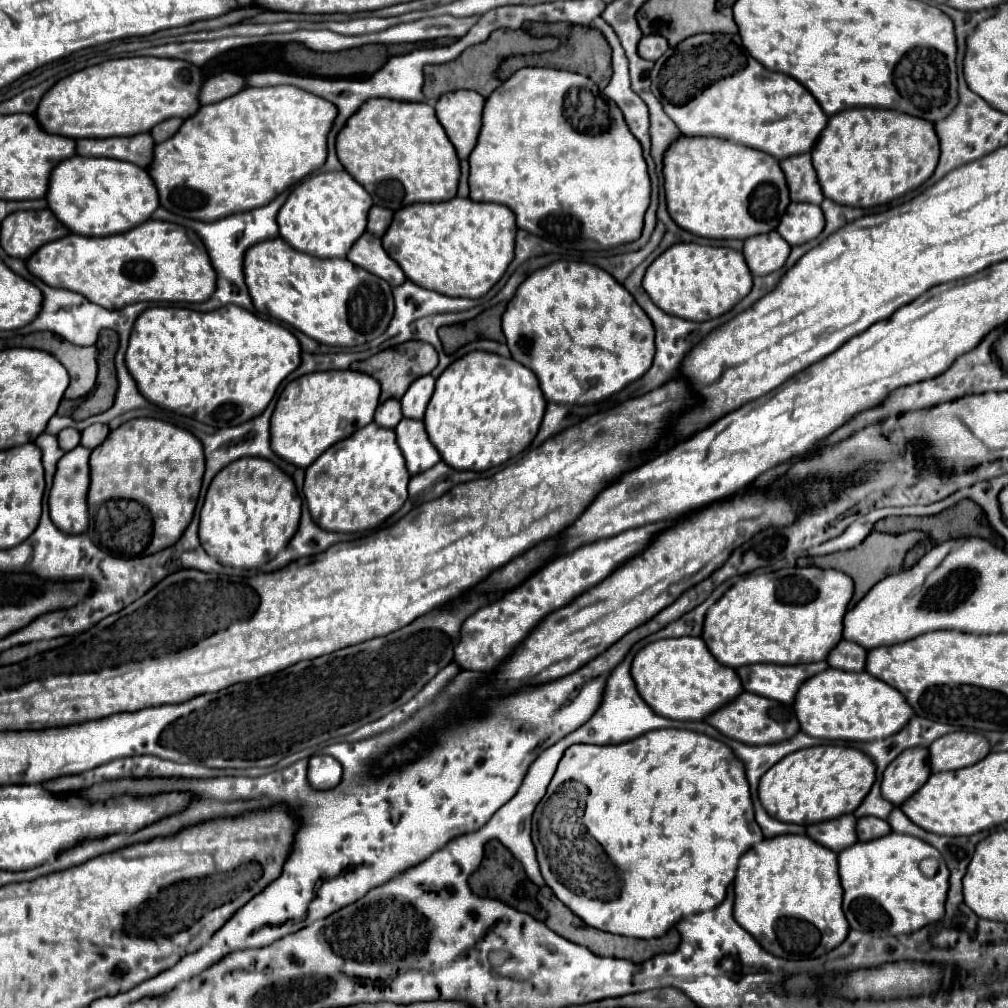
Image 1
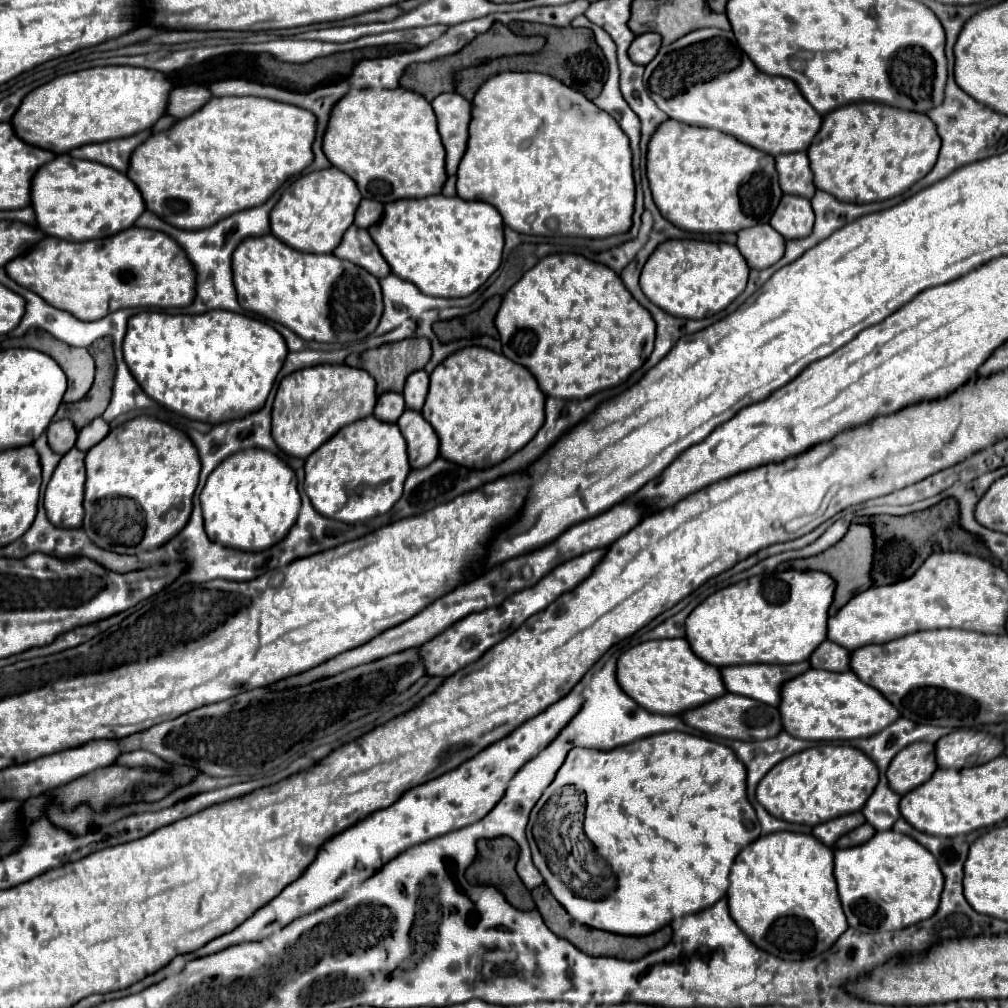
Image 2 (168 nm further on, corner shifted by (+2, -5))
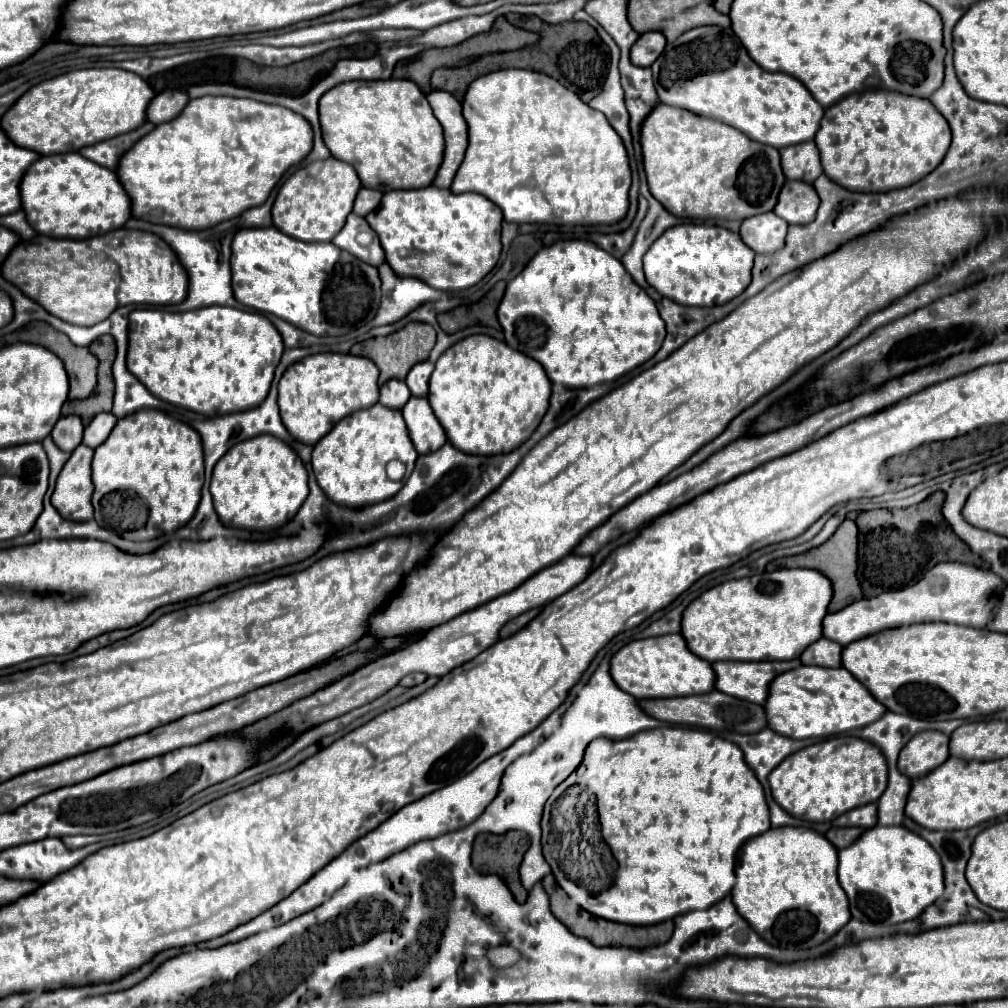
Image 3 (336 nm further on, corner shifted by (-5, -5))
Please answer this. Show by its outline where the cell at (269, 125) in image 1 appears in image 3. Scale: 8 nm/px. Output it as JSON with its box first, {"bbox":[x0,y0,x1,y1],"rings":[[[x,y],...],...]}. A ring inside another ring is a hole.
{"bbox":[116,97,312,229],"rings":[[[200,97],[200,99],[192,99],[190,105],[186,105],[184,113],[168,123],[160,123],[156,125],[156,129],[152,133],[148,133],[146,137],[142,137],[126,155],[124,161],[120,161],[120,169],[116,171],[124,189],[128,191],[130,199],[132,199],[132,215],[140,217],[144,221],[150,223],[164,223],[164,225],[176,225],[180,229],[208,229],[220,221],[232,219],[236,215],[240,215],[242,211],[262,205],[270,191],[276,187],[276,183],[282,179],[282,175],[296,163],[300,163],[310,151],[312,151],[312,125],[300,115],[294,113],[292,109],[280,107],[280,105],[270,105],[270,103],[260,103],[254,99],[236,99],[236,97]]]}

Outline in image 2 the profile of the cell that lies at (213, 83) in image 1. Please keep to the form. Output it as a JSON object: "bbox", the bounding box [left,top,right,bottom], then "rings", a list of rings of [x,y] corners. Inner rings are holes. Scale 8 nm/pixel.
{"bbox":[167,85,211,119],"rings":[[[189,85],[189,87],[173,87],[169,93],[167,115],[175,119],[183,119],[203,107],[211,99],[211,93],[205,87]]]}

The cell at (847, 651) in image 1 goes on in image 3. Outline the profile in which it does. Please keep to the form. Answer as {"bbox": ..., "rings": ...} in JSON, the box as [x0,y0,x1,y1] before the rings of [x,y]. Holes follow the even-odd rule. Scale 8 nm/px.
{"bbox":[800,637,842,667],"rings":[[[826,637],[812,643],[802,655],[800,661],[804,665],[818,665],[818,667],[842,667],[842,645],[830,641]]]}

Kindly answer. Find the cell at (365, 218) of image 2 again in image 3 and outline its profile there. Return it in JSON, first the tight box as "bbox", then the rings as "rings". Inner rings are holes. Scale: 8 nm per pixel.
{"bbox":[354,189,382,217],"rings":[[[360,189],[360,197],[356,197],[356,209],[354,209],[354,213],[360,215],[360,217],[366,217],[368,213],[372,213],[372,211],[378,209],[380,199],[382,199],[382,193],[376,193],[372,189]]]}

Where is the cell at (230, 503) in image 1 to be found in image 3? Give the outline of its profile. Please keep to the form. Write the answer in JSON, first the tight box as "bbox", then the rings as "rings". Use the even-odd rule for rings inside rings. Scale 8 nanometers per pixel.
{"bbox":[210,437,308,531],"rings":[[[252,437],[252,441],[242,441],[234,445],[214,467],[210,493],[214,501],[214,511],[222,525],[246,531],[274,531],[286,525],[302,507],[308,497],[308,475],[302,459],[276,437]]]}

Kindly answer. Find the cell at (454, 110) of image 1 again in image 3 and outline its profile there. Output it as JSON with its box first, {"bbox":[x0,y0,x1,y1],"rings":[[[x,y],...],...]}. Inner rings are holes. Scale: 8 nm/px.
{"bbox":[428,91,468,187],"rings":[[[432,91],[428,95],[428,101],[434,109],[436,119],[444,127],[444,159],[438,169],[438,175],[434,179],[436,187],[450,187],[454,181],[456,171],[462,165],[466,147],[468,147],[468,125],[462,115],[462,103],[448,91]]]}

